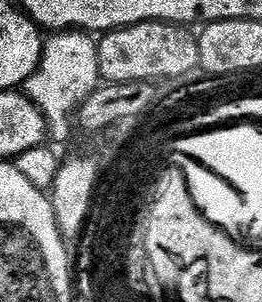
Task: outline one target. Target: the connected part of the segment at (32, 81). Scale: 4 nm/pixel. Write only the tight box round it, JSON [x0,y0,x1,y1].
[23,30,102,142]

